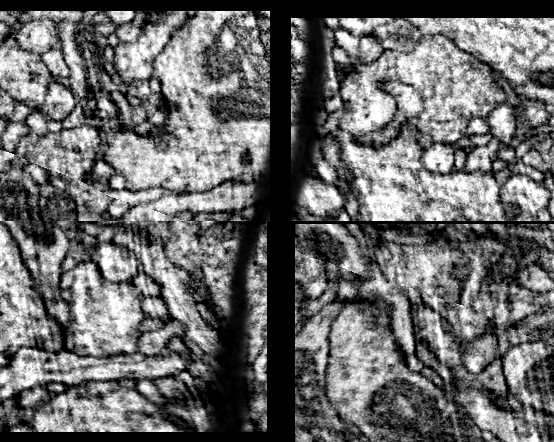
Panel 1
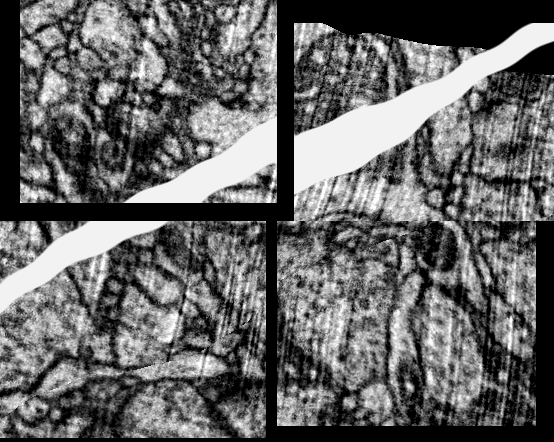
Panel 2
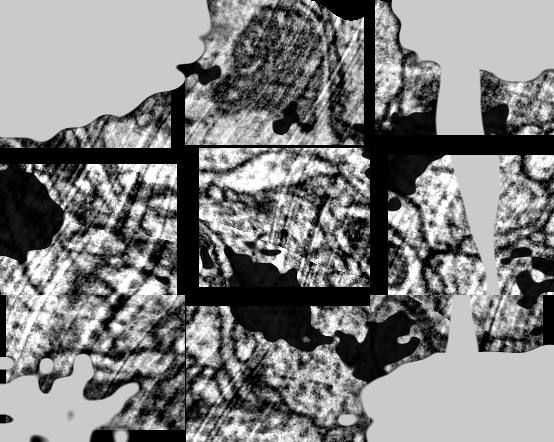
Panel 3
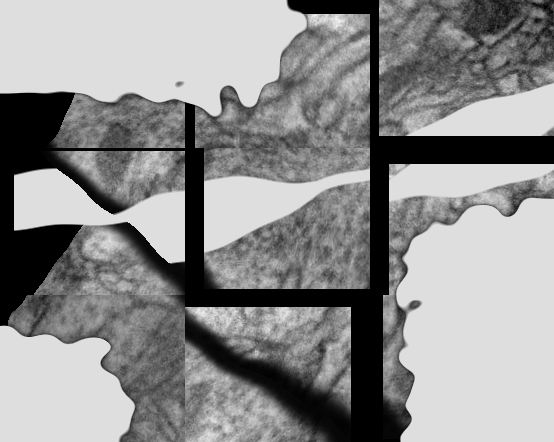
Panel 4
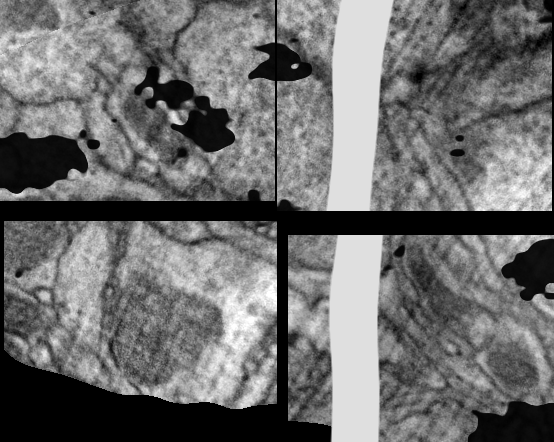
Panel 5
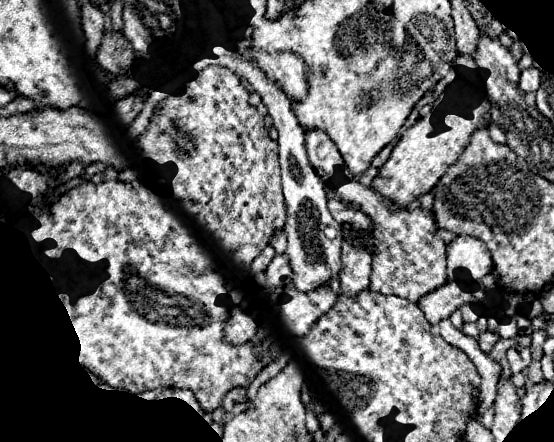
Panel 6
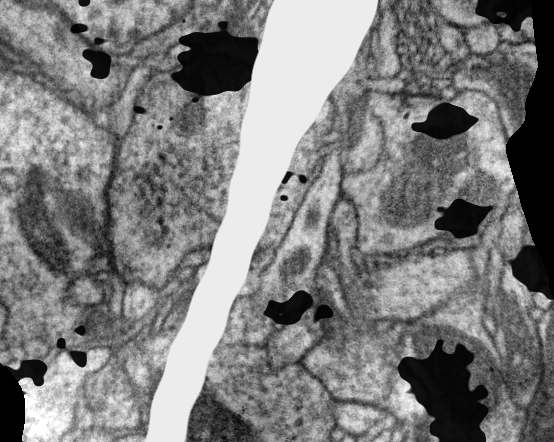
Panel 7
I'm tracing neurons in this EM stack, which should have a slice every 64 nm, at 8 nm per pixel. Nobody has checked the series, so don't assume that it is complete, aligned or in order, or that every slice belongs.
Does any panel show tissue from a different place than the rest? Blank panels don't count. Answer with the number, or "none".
none

